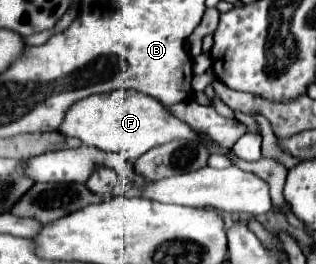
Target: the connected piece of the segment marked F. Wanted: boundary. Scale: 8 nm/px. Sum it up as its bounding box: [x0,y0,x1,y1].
[59,91,195,163]

